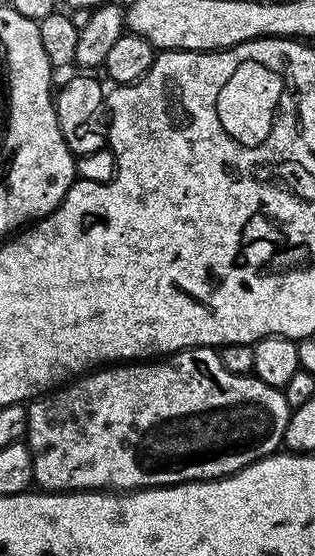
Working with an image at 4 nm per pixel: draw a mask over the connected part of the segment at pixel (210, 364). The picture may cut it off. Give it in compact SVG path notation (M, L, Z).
M192 347L185 351L176 351L172 355L157 361L130 361L125 365L106 365L95 369L49 393L43 393L37 399L29 400L26 407L26 433L24 442L32 453L32 469L35 484L46 493L65 493L67 491L109 491L111 493L129 493L145 491L152 487L175 487L178 483L196 483L207 479L222 479L225 475L234 475L243 471L261 459L275 454L283 446L284 429L292 408L279 388L264 385L264 381L253 375L228 373L220 361L218 351L213 347Z

